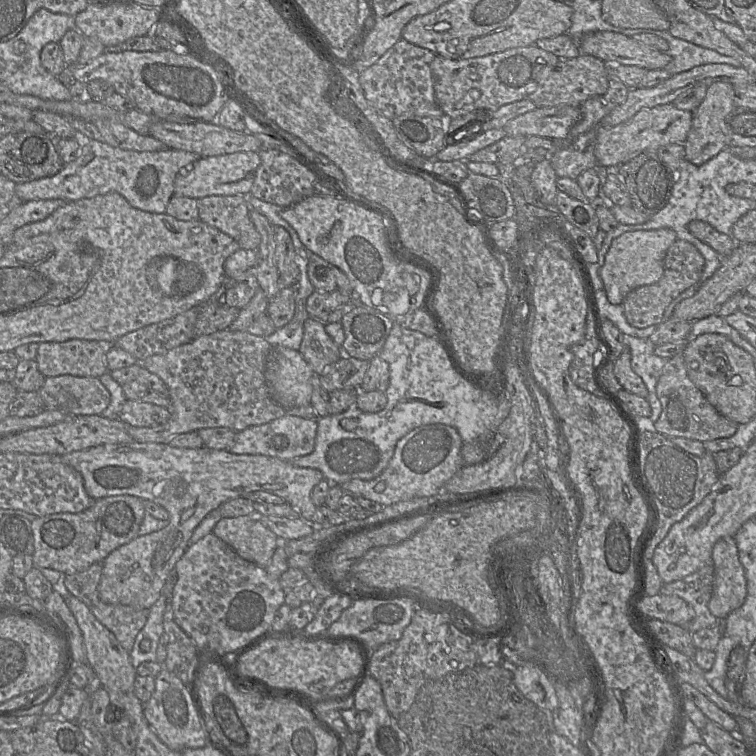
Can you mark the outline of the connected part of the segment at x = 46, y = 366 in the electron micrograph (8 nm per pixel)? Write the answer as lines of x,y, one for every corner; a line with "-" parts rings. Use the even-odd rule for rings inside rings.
94,340
39,343
36,362
46,378
60,375
99,378
109,371
106,345

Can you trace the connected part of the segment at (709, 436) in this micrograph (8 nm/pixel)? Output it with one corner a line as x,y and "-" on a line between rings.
682,353
673,356
664,365
657,381
656,394
662,410
654,427
656,432
668,438
686,438
704,442
728,438
737,431
738,424
718,413
689,379

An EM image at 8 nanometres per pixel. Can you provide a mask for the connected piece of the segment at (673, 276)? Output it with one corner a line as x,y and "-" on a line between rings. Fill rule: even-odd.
676,239
666,252
664,271
659,281
651,285
637,287
624,298
622,306
627,322
636,328
646,328
662,323
667,306
682,292
698,282
704,270
704,265
704,257
693,244

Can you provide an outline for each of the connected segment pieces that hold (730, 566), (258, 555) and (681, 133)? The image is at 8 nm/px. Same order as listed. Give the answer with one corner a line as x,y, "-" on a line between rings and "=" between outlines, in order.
734,536
719,539
712,548
712,562
714,568
713,591
708,603
712,615
724,620
730,612
742,606
747,595
745,570
738,556
738,549
=
257,512
222,517
213,532
240,557
262,567
268,566
280,545
280,538
259,520
=
673,103
642,109
627,121
612,127
599,127
594,147
597,164
602,167
617,167
645,150
657,150
669,144
684,144
692,126
693,112
677,108

